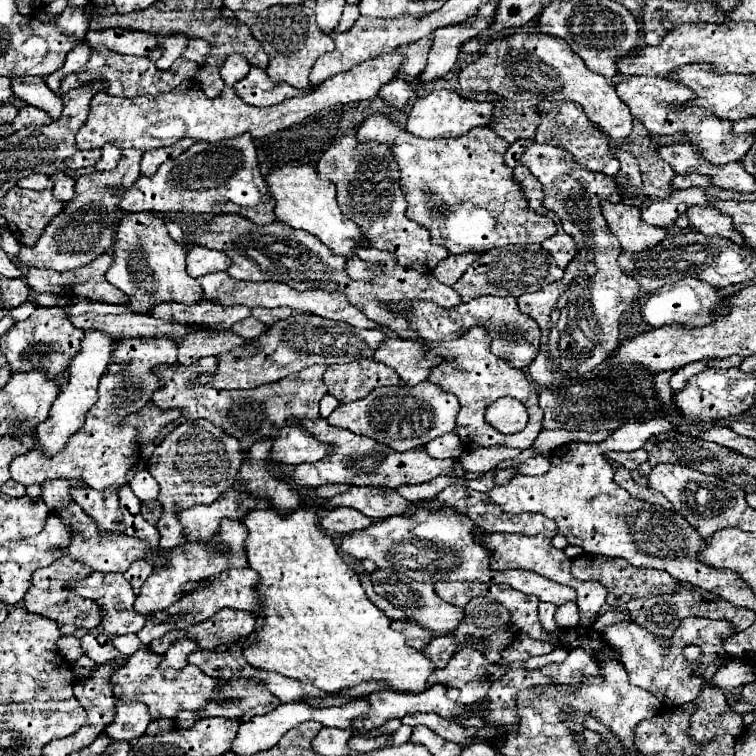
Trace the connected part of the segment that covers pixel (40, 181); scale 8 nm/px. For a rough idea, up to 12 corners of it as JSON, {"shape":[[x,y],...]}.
{"shape":[[32,174],[20,180],[20,188],[52,188],[48,176]]}

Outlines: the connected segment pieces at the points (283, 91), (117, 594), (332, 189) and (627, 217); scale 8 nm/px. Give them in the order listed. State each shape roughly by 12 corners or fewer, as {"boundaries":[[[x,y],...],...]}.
{"boundaries":[[[262,68],[234,84],[246,104],[280,104],[306,96],[312,88],[298,90],[272,82]],[[124,574],[68,582],[66,590],[96,600],[108,636],[136,634],[146,618]],[[310,166],[268,176],[276,220],[314,234],[346,258],[352,280],[380,264],[356,256],[364,234],[336,202],[336,186]],[[602,202],[608,228],[626,252],[656,246],[668,228],[656,228],[626,204]]]}

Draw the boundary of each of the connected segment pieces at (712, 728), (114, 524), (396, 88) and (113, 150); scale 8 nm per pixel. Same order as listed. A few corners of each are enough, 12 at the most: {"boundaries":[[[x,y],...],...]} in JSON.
{"boundaries":[[[702,666],[704,690],[694,700],[688,734],[708,742],[718,734],[740,736],[742,716],[734,714],[710,680],[716,666]],[[72,486],[100,530],[124,532],[118,490]],[[396,76],[378,92],[388,106],[400,110],[418,94],[416,84]],[[106,144],[98,170],[112,170],[120,162],[122,150]]]}

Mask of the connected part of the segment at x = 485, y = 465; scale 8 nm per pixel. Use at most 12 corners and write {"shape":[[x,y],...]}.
{"shape":[[490,446],[464,452],[468,472],[486,474],[502,460],[516,458],[518,448]]}

